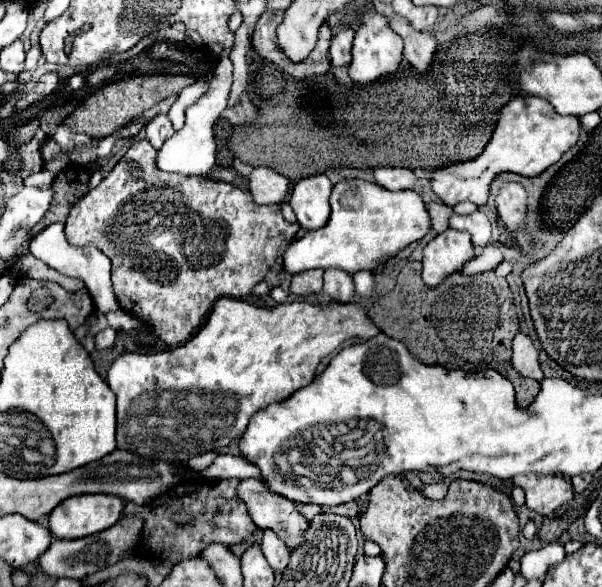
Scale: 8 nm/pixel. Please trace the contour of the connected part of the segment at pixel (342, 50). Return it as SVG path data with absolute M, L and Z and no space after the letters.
M343 28L339 34L335 34L335 38L331 40L331 48L329 48L329 60L333 66L345 66L351 62L353 36L355 36L353 28Z

